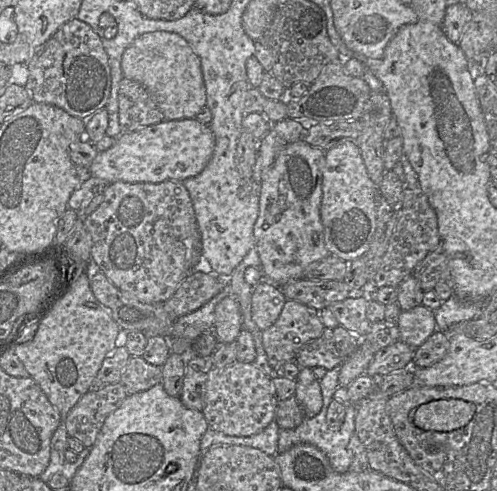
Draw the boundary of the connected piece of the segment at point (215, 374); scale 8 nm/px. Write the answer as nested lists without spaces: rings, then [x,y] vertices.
[[[236,361],[227,366],[210,365],[202,410],[210,429],[229,436],[256,435],[276,418],[277,405],[272,376],[266,375],[253,363]]]

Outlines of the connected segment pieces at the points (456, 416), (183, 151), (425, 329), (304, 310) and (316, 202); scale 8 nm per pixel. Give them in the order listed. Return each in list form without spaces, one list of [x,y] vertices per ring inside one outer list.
[[[439,399],[420,405],[413,423],[425,431],[450,432],[466,426],[475,413],[475,405],[462,399]]]
[[[196,118],[163,120],[134,132],[122,133],[112,147],[98,152],[88,174],[109,183],[183,182],[203,171],[214,148],[215,138],[210,126],[200,123]]]
[[[420,305],[408,311],[402,311],[398,320],[400,340],[418,348],[437,330],[434,311]]]
[[[287,300],[277,321],[262,331],[262,344],[269,364],[276,369],[286,362],[295,361],[300,349],[308,342],[319,338],[324,329],[318,310],[295,300]]]
[[[306,142],[290,143],[279,152],[274,163],[262,173],[259,214],[254,225],[255,248],[265,279],[278,286],[303,278],[303,272],[309,265],[330,254],[325,245],[324,227],[320,217],[325,155],[325,150]]]

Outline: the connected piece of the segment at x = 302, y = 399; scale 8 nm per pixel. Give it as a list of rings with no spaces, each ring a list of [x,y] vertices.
[[[301,368],[296,381],[295,397],[305,416],[313,418],[321,411],[323,406],[320,380],[315,377],[311,368]]]

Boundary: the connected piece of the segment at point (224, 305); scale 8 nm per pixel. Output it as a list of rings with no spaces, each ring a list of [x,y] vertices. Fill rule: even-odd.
[[[227,296],[215,308],[214,333],[218,344],[235,341],[242,329],[240,305],[234,297]]]

